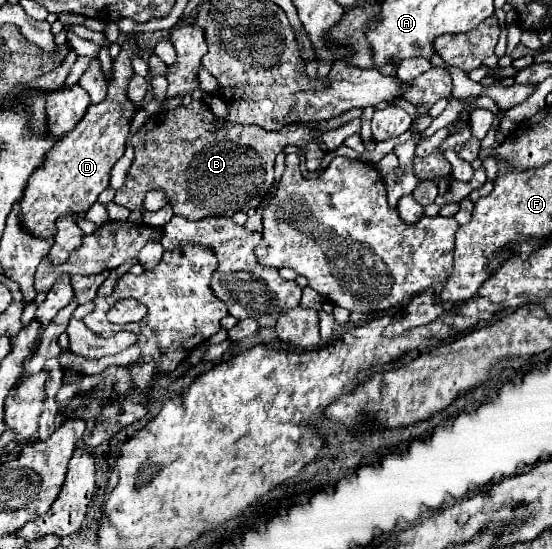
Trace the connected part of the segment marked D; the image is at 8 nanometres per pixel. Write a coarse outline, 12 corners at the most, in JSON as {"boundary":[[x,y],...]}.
{"boundary":[[136,38],[112,60],[108,94],[44,158],[22,226],[54,234],[86,212],[124,156],[136,106]]}

